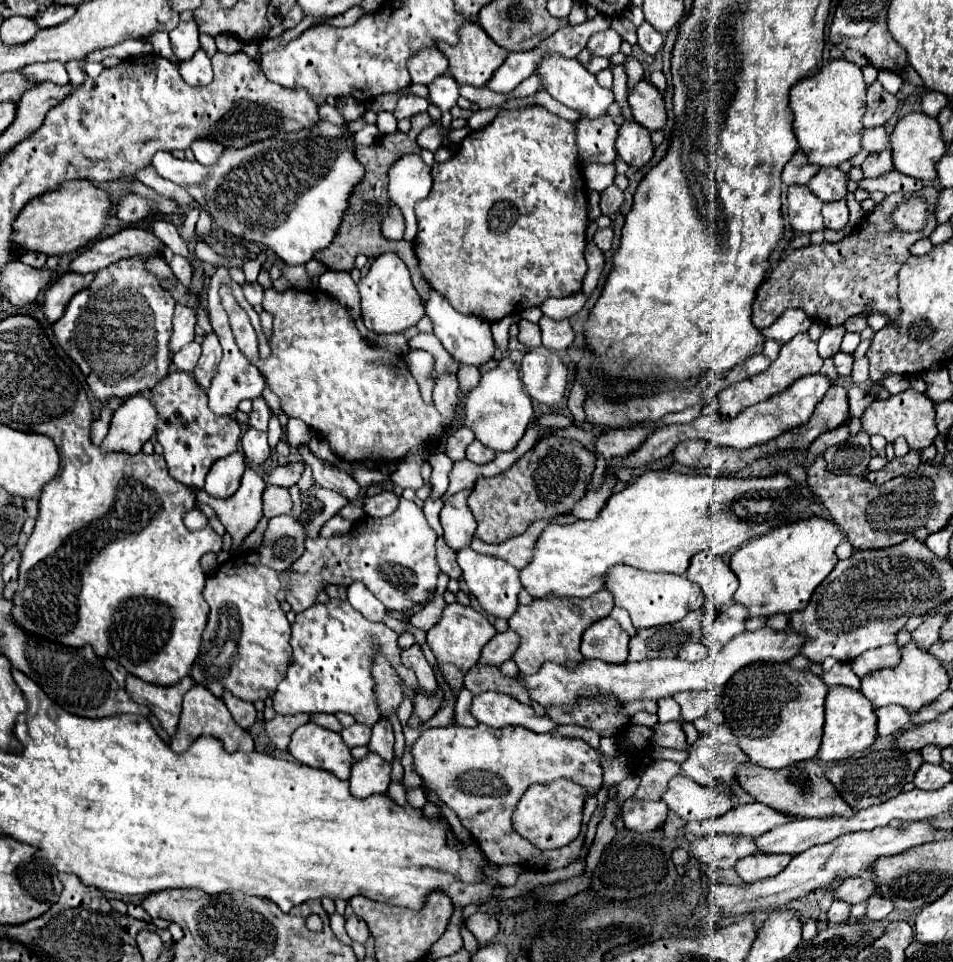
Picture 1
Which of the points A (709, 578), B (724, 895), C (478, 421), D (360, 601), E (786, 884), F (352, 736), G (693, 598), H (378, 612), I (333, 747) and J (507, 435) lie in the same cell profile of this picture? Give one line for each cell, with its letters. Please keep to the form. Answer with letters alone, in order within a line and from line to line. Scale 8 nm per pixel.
A
B E
C J
D H
F
G
I

